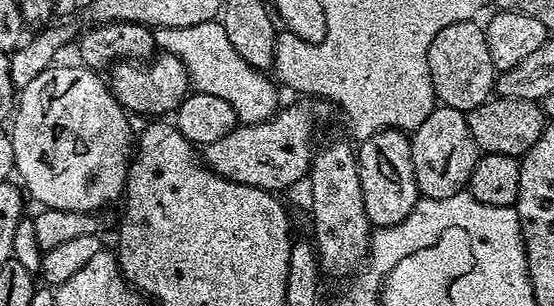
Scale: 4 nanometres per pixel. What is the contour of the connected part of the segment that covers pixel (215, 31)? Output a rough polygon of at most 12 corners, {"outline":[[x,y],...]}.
{"outline":[[218,20],[156,28],[160,50],[240,122],[280,108],[276,82],[237,53]]}

